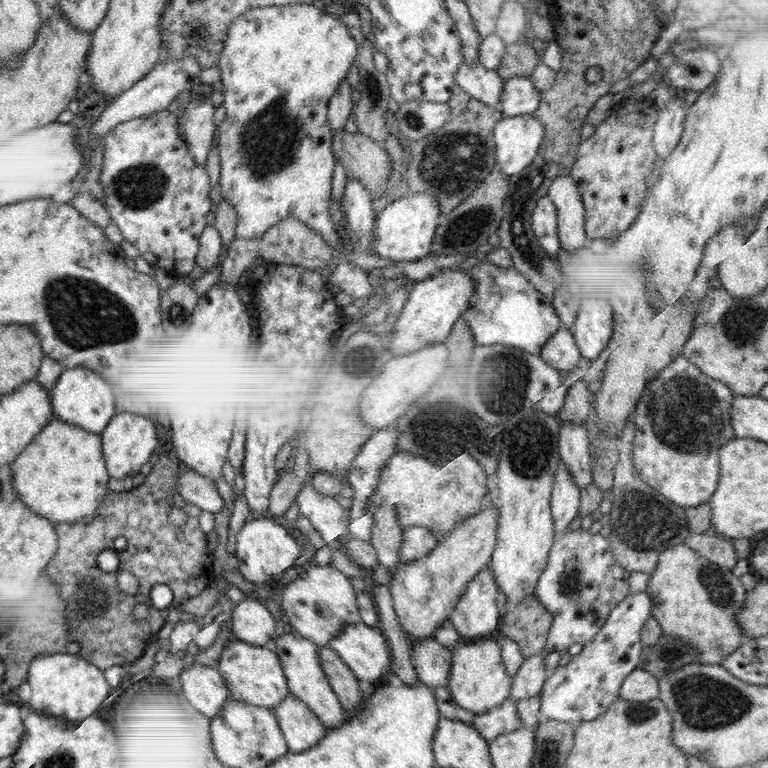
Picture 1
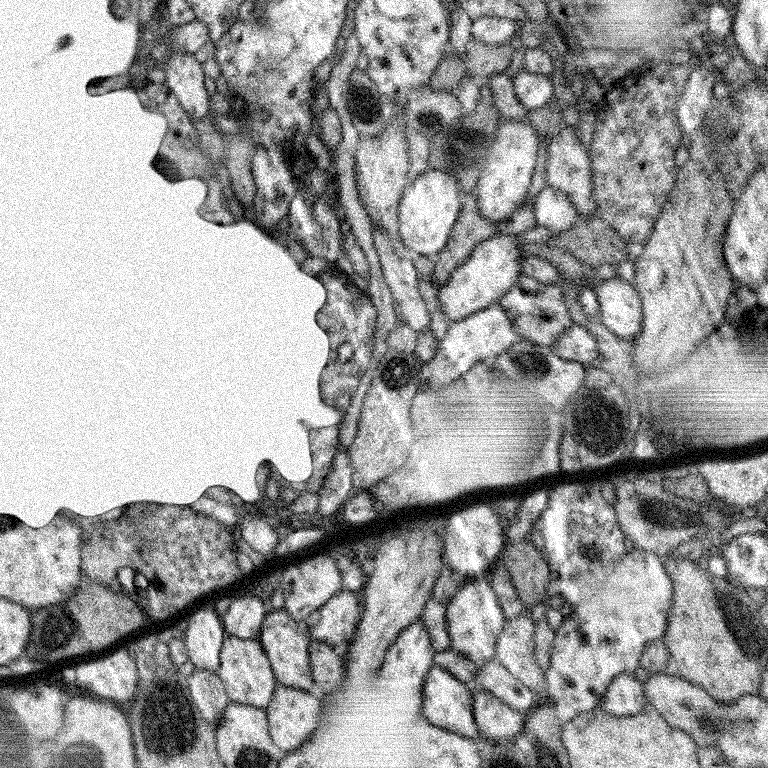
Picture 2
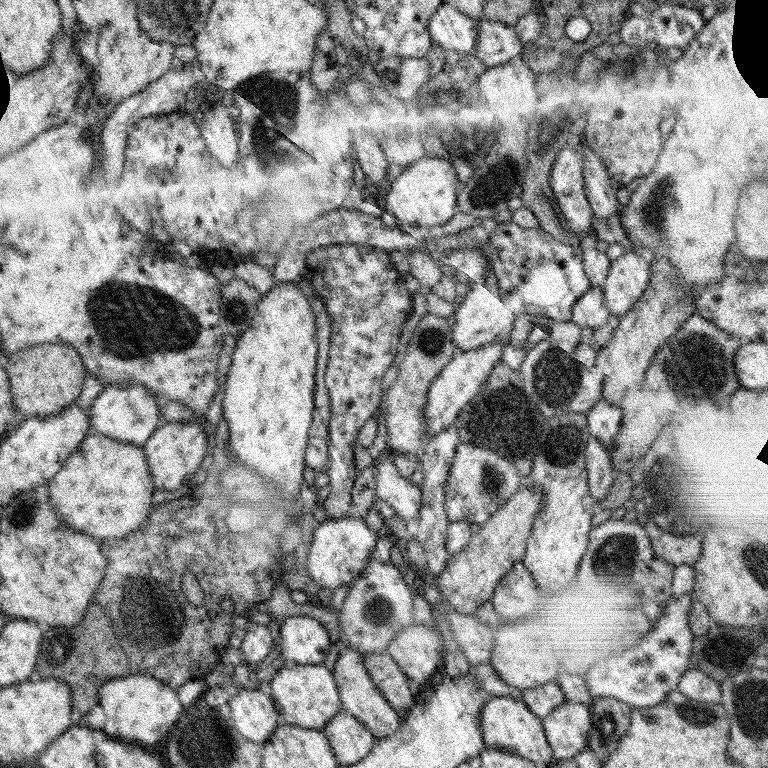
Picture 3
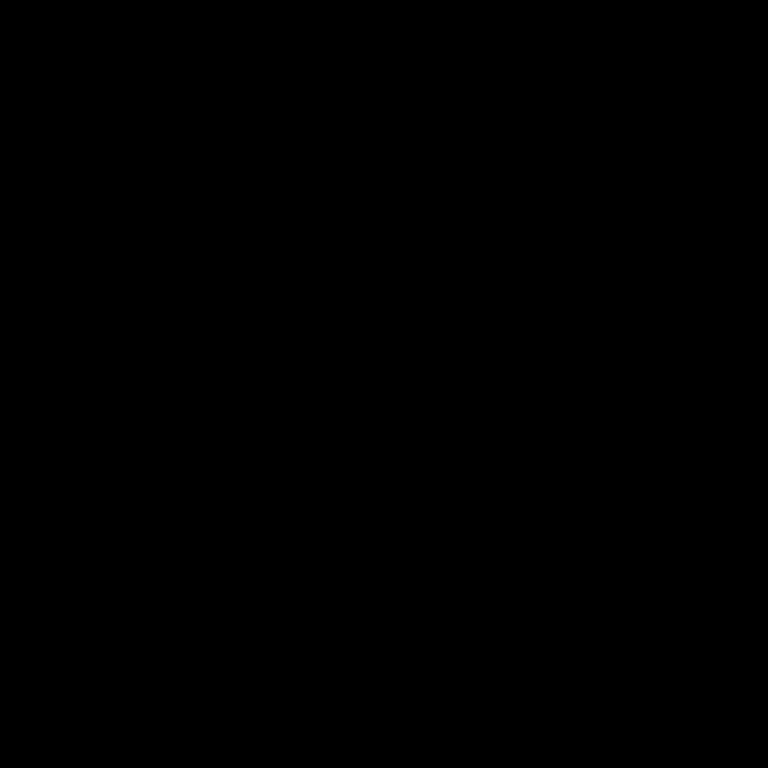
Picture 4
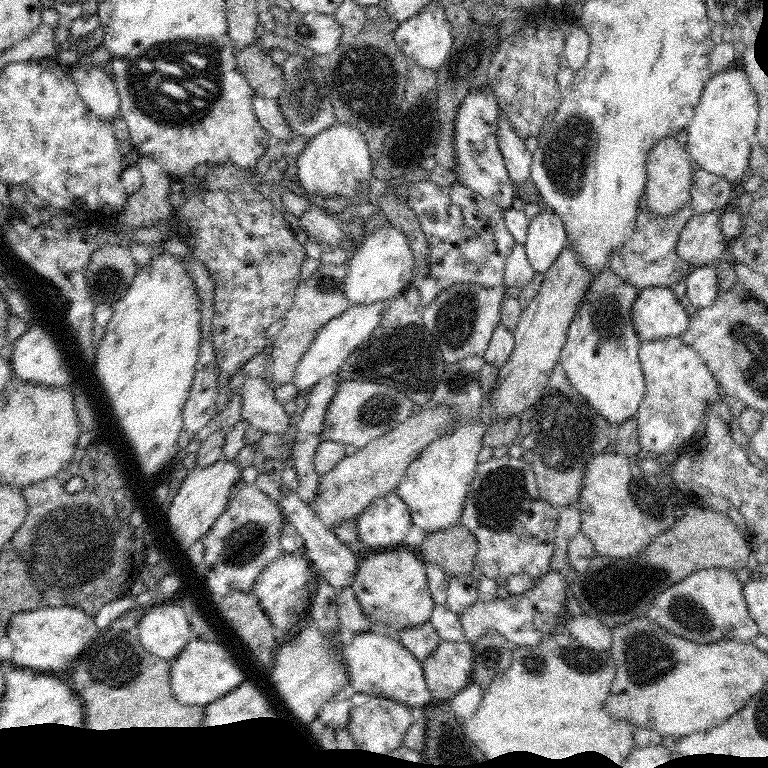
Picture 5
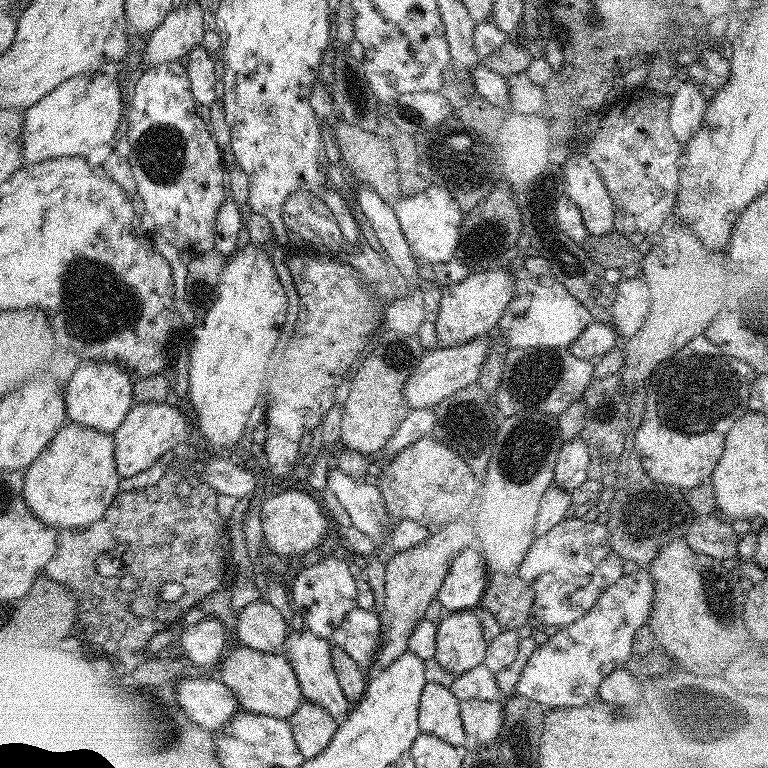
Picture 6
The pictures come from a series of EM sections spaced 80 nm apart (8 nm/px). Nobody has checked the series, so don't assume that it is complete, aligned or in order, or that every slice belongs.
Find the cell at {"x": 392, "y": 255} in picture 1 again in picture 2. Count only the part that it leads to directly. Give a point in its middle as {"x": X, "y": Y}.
{"x": 427, "y": 214}

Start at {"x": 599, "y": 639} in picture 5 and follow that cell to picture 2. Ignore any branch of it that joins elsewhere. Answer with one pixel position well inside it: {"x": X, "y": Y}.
{"x": 626, "y": 696}

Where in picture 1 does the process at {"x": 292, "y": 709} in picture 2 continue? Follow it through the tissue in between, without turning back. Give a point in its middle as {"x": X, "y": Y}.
{"x": 300, "y": 727}

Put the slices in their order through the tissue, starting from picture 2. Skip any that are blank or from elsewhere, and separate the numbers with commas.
2, 6, 1, 3, 5

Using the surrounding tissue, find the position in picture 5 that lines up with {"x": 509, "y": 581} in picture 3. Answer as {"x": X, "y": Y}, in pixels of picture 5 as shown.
{"x": 384, "y": 504}

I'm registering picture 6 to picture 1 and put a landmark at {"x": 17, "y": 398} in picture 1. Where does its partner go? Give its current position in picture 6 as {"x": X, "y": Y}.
{"x": 23, "y": 405}

